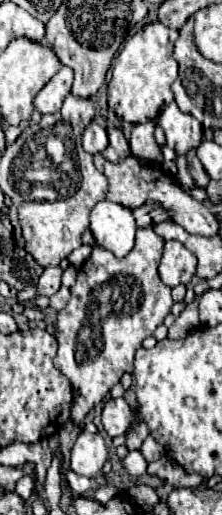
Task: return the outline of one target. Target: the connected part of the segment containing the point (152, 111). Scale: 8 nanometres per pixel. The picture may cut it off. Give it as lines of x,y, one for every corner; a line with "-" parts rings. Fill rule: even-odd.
152,22
124,42
112,68
112,80
108,84
108,106
118,118
130,124
156,120
162,106
174,100
170,86
178,76
178,64
172,56
176,38
178,30
166,28
160,22

